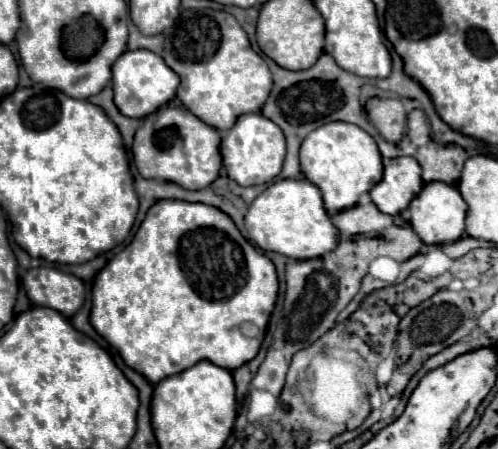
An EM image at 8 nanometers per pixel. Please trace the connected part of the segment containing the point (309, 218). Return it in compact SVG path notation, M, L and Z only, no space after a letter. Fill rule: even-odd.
M277 180L259 194L245 216L249 240L261 250L279 252L295 260L319 258L337 246L337 228L333 228L327 210L323 208L321 192L309 180Z

